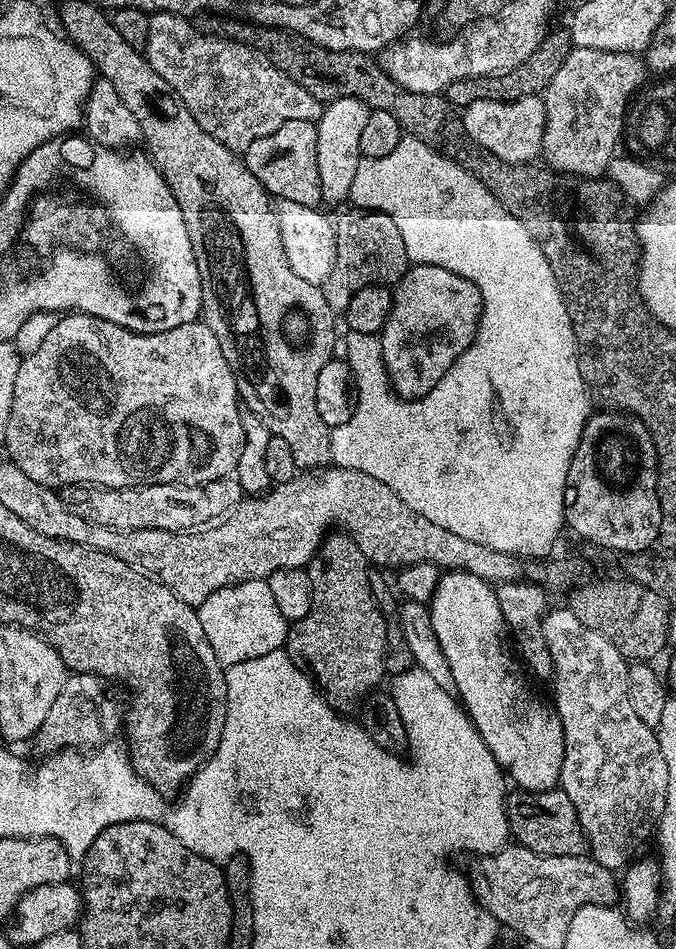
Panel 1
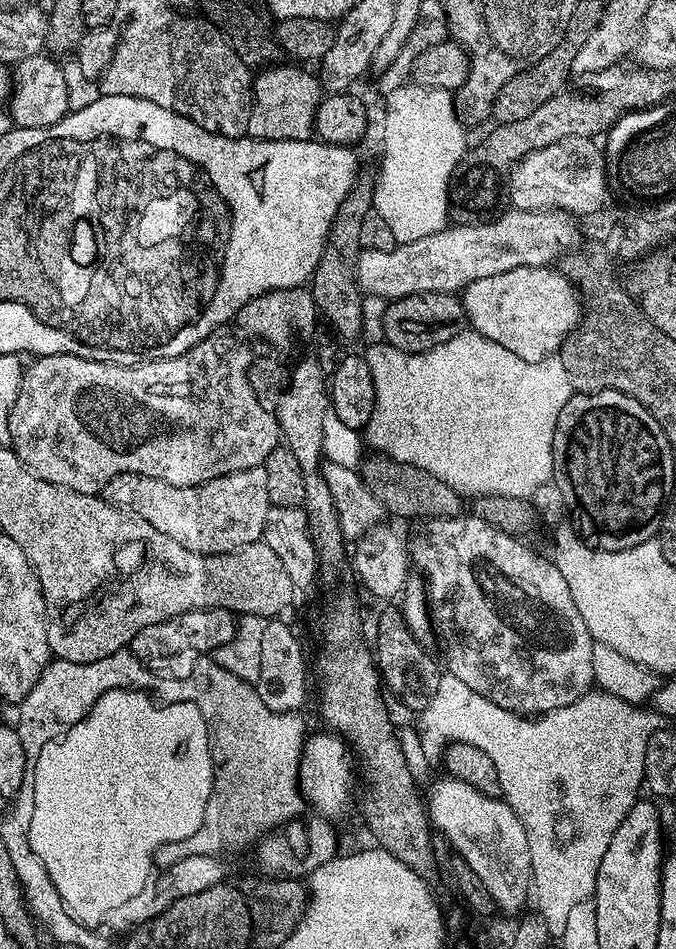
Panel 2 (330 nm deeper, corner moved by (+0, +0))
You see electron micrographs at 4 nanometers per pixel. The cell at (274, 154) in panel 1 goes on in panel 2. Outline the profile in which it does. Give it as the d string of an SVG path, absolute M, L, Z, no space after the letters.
M292 62L280 63L261 67L255 73L252 81L252 109L247 135L254 140L311 140L316 126L316 111L322 99L322 85L315 71L307 72L304 69L307 67L297 66Z

